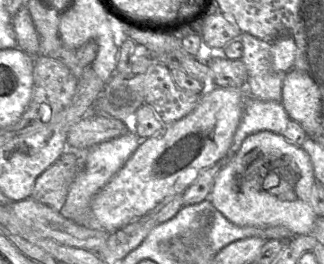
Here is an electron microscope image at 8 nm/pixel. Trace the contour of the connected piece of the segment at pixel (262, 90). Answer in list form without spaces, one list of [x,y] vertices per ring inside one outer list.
[[[241,33],[235,39],[240,39],[243,45],[241,60],[245,64],[248,71],[245,94],[259,100],[281,102],[282,83],[285,73],[278,72],[273,67],[271,43],[258,39],[248,33]]]

